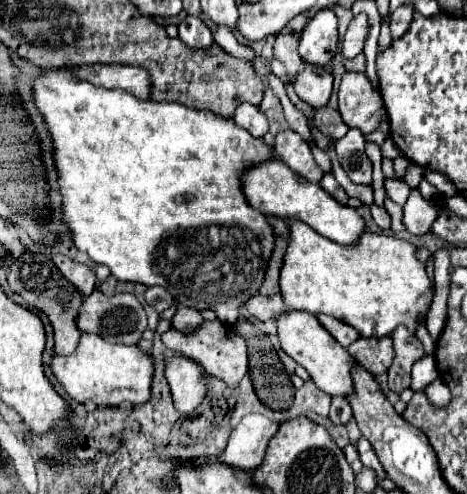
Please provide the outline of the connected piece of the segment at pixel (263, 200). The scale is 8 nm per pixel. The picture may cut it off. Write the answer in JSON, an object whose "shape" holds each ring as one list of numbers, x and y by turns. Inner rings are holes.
{"shape":[[269,159,249,167,247,173,241,175,241,187,247,197,247,203,261,211,263,215,277,215,281,219,299,219,311,225,319,235,333,239,335,243,355,243,357,237,363,233,365,223,355,213,353,207,337,203,329,193,321,189,319,183,311,183,295,175,281,159]]}

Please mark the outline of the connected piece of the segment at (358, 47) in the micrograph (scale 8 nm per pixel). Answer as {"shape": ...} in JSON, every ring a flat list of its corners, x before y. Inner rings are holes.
{"shape":[[359,15,351,21,345,39,343,39,343,57,345,59,353,59,359,53,363,53,367,35,369,35,369,17,367,15]]}

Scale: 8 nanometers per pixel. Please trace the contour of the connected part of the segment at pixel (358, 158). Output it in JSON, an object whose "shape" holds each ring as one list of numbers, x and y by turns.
{"shape":[[349,129,349,133,335,143,335,151,353,183,371,183,371,161,365,155,365,139,361,131]]}

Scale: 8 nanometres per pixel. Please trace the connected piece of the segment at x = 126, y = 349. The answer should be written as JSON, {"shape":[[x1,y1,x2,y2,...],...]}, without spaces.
{"shape":[[81,333,81,339,79,339,79,345,77,345,75,353,71,353,71,355,53,355,51,369,53,369,53,375,57,377,57,381,61,383,61,387,65,389,65,393,69,397,73,397,75,401,83,403,83,405,99,405,99,407,107,407,107,405,109,407,119,407,121,403,141,405,151,395,151,375,153,375,151,355,143,353,137,345,107,343,99,335]]}

